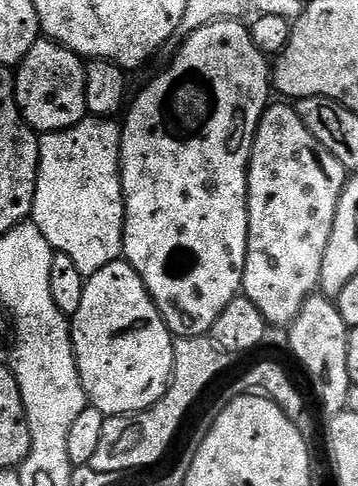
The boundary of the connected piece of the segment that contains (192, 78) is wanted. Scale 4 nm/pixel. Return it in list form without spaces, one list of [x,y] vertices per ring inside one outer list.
[[[235,18],[207,24],[184,41],[173,63],[137,99],[132,99],[124,115],[123,258],[139,272],[170,332],[177,338],[199,338],[212,331],[215,320],[241,290],[249,239],[249,161],[261,118],[271,104],[271,62],[255,48],[249,26]]]

